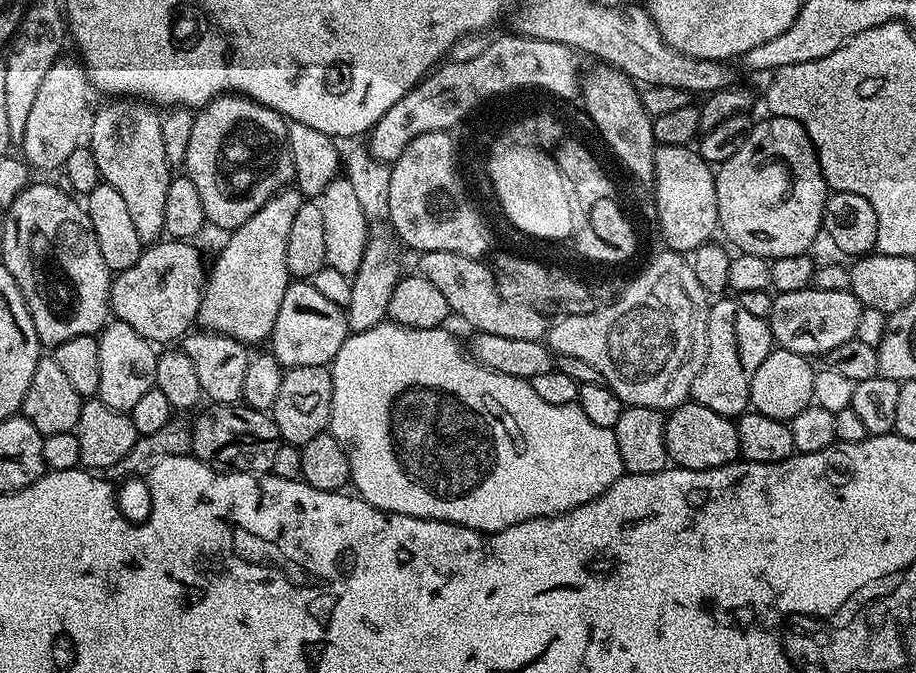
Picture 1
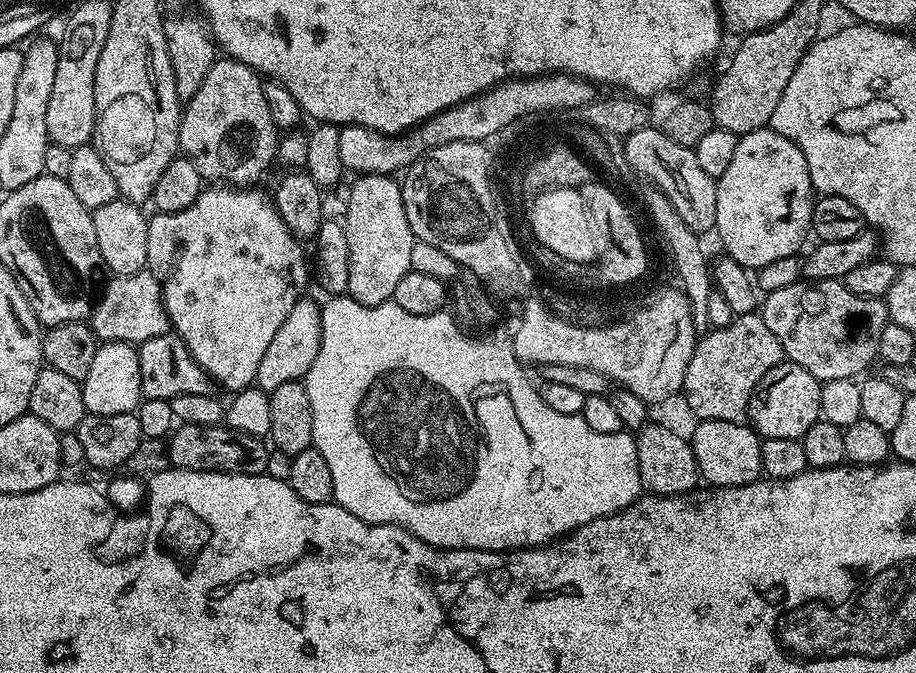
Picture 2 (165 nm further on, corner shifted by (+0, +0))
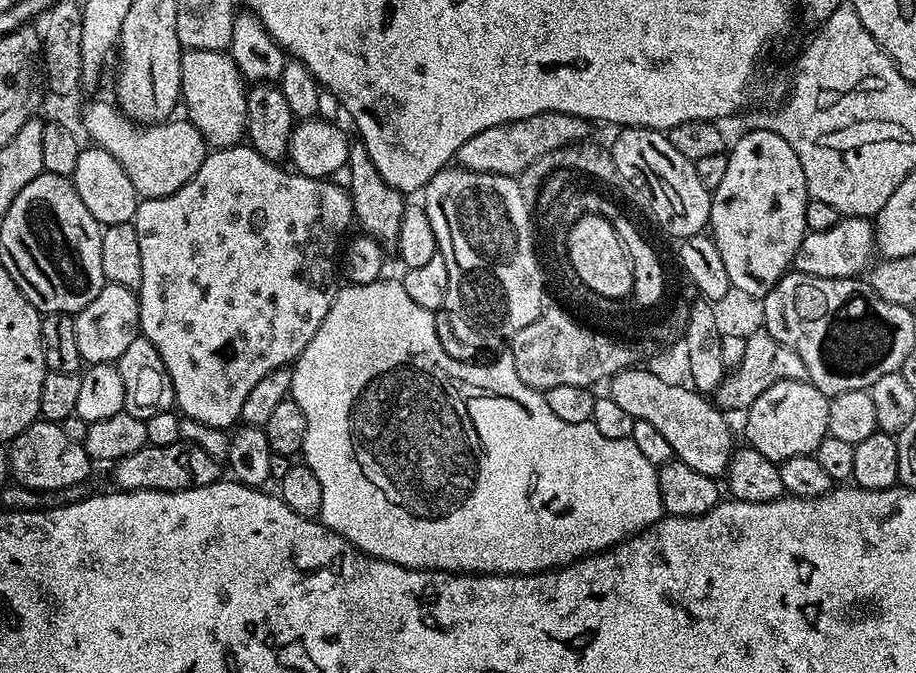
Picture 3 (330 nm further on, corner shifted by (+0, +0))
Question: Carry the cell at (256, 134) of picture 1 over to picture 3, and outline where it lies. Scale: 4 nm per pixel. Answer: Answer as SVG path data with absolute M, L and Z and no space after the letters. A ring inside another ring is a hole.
M184 50L180 53L182 78L180 94L182 108L185 108L187 119L192 121L205 140L213 149L231 148L241 143L246 133L246 98L248 88L238 66L232 61L227 51Z

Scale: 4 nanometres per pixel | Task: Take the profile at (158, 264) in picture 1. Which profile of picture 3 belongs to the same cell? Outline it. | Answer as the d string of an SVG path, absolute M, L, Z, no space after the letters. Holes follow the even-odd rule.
M105 282L102 290L83 310L75 313L74 335L78 337L78 354L85 365L115 364L122 358L122 354L134 342L134 338L142 335L140 331L140 297L133 289Z

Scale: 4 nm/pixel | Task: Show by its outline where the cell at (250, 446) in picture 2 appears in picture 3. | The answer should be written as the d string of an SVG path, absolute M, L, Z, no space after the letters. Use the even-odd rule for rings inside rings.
M182 439L170 446L148 444L142 450L138 450L138 454L130 454L126 458L115 461L113 468L116 468L112 472L112 480L116 483L113 485L126 492L141 492L142 490L177 492L214 484L222 476L221 461L210 458L206 450Z

